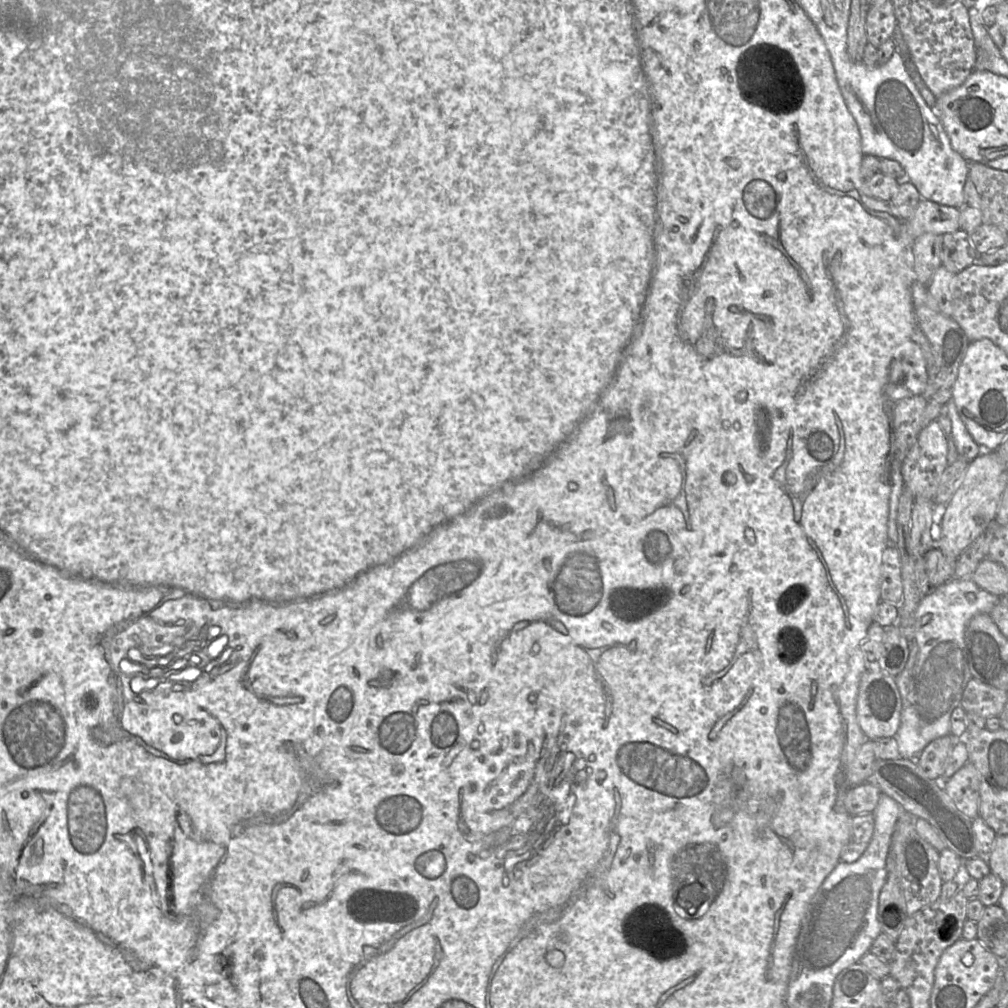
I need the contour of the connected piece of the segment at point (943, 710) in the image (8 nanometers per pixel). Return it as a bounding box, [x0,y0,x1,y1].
[894,578,1001,760]

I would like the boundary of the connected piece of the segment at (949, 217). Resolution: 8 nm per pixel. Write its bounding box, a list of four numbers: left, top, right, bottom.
[906,199,960,240]

